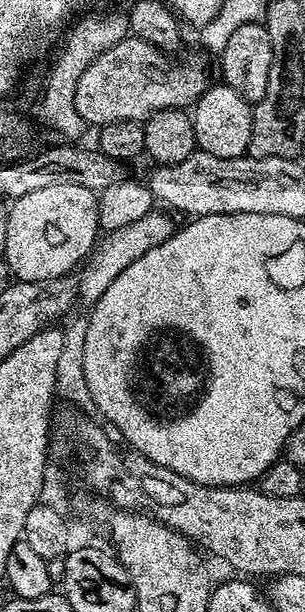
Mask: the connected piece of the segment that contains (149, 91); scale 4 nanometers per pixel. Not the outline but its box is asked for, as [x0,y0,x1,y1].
[75,37,208,129]

